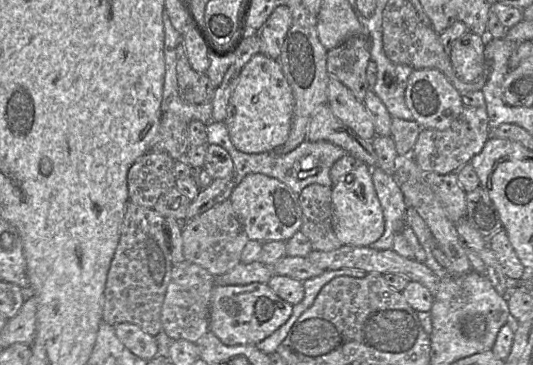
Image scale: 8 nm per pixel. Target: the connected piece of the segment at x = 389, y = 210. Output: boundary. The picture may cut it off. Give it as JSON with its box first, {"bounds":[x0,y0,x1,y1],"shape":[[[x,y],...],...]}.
{"bounds":[369,167,407,250],"shape":[[[370,167],[375,192],[382,207],[385,228],[382,236],[369,247],[376,250],[392,249],[393,240],[406,225],[407,205],[398,181],[380,167]]]}

